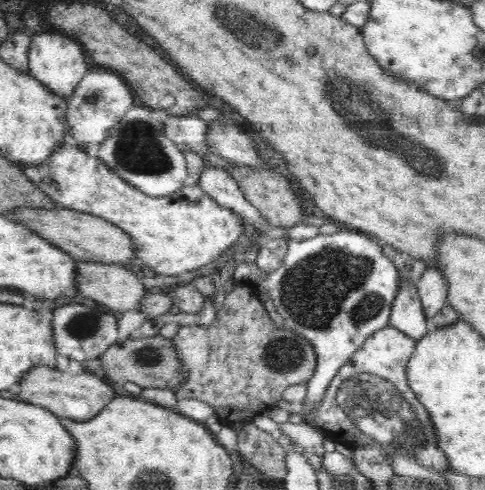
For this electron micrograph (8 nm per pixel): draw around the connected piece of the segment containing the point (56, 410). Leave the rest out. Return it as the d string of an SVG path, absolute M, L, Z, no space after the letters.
M36 365L34 369L29 369L21 377L18 391L20 391L20 395L17 400L46 408L60 418L76 421L94 417L116 397L110 386L93 373L84 371L79 374L68 374L46 365Z

